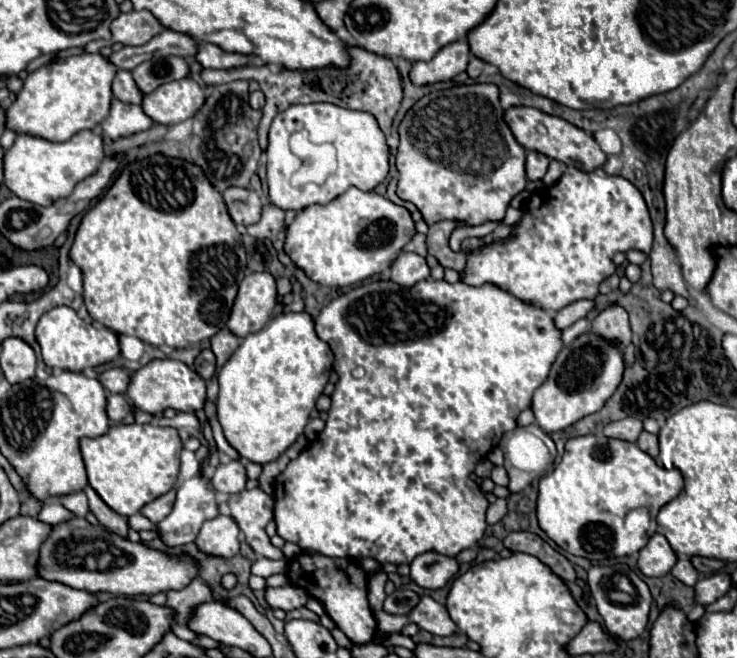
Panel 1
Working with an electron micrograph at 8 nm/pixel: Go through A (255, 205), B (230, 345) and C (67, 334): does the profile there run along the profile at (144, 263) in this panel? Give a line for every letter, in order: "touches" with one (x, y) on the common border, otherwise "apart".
A: touches (228, 213)
B: touches (217, 332)
C: touches (103, 326)

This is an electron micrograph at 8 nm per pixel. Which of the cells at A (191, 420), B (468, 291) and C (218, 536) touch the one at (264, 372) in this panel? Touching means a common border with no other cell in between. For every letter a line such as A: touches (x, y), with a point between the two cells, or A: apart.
A: apart
B: touches (325, 342)
C: apart

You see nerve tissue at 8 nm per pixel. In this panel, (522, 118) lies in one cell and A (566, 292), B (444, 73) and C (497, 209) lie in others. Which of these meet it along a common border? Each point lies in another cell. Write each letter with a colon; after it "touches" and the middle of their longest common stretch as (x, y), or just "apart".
A: touches (580, 168)
B: apart
C: touches (512, 132)

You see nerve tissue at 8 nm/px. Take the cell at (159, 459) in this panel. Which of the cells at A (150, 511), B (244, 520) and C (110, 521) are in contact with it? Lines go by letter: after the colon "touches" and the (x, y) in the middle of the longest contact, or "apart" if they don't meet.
A: touches (155, 498)
B: apart
C: touches (105, 502)

